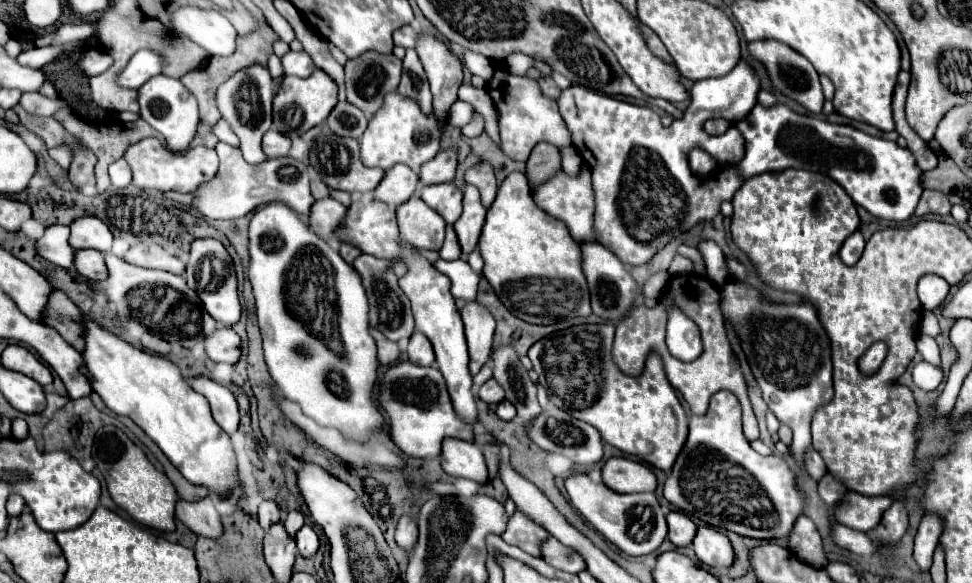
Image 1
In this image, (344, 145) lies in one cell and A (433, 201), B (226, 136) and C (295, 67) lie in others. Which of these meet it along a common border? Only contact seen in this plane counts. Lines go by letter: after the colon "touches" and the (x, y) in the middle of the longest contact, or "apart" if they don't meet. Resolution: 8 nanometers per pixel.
A: apart
B: apart
C: apart

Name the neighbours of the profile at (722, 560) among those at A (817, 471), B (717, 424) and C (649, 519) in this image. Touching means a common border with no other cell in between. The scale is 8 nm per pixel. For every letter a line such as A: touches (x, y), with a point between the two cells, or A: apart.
A: apart
B: touches (714, 527)
C: apart

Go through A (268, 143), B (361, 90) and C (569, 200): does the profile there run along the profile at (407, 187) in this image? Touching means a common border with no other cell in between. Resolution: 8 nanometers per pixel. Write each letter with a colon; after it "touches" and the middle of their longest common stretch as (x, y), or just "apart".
A: apart
B: apart
C: apart

